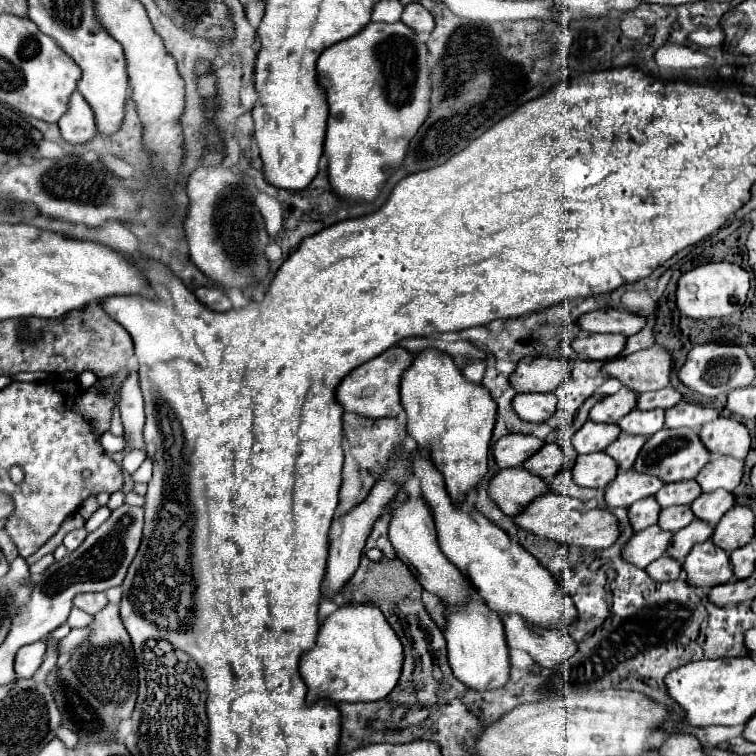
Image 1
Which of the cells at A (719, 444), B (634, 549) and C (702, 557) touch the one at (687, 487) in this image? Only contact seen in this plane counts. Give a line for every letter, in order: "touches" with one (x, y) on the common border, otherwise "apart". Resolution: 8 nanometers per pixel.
A: apart
B: apart
C: apart

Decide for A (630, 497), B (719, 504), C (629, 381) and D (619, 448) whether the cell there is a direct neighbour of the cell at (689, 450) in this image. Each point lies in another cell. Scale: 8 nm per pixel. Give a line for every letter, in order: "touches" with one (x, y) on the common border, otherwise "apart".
A: touches (649, 474)
B: apart
C: apart
D: touches (638, 452)

